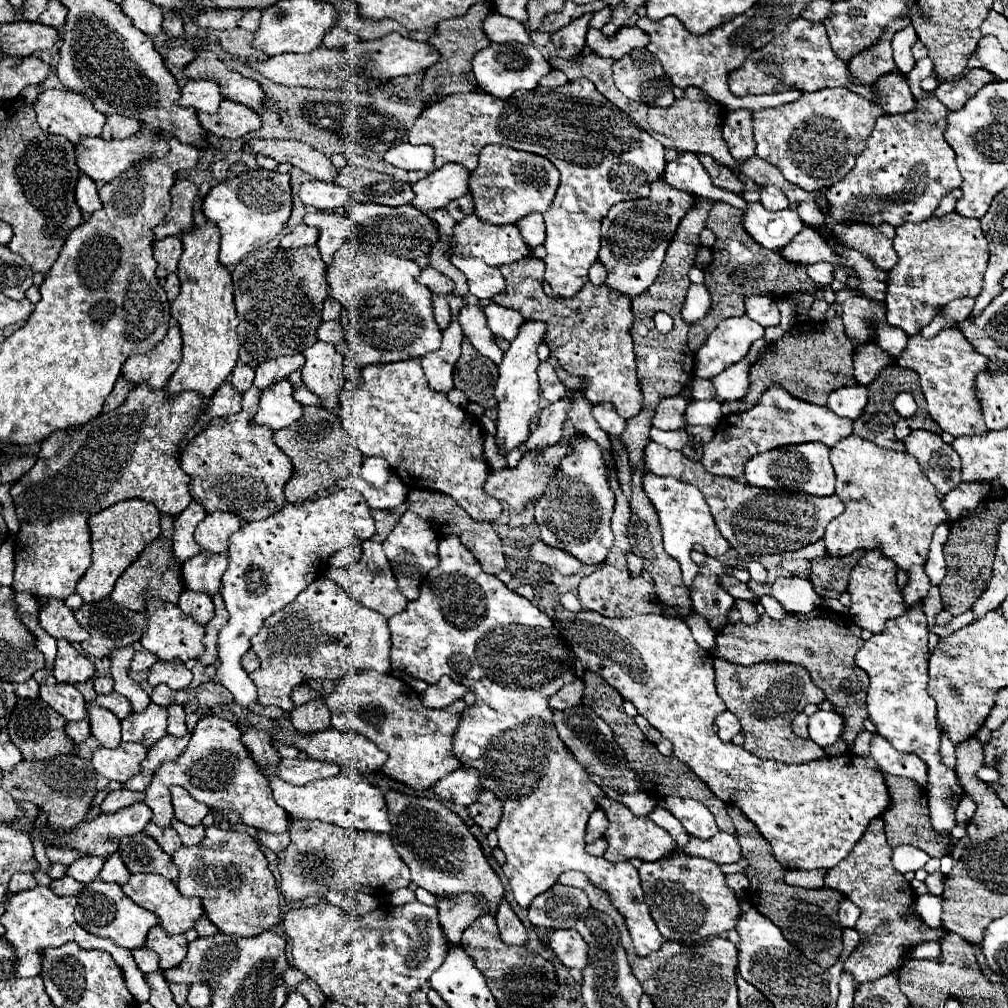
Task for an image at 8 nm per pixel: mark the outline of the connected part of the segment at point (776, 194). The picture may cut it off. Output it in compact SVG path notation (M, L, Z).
M758 186L760 192L760 204L766 210L784 210L788 208L788 198L784 196L784 192L776 186Z

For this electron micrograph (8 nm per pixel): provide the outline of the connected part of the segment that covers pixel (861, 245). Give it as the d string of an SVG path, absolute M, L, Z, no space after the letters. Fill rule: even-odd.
M824 212L828 220L828 228L836 234L842 244L850 244L852 248L870 256L870 260L882 268L892 270L898 262L898 254L892 248L892 240L896 236L894 226L880 224L880 226L864 226L864 224L836 224L830 214Z

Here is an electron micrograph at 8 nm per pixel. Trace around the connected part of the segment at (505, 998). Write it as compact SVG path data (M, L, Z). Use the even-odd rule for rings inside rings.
M488 914L476 918L462 936L464 952L474 960L476 968L484 974L486 984L498 1002L510 1002L520 1006L534 1006L548 1000L556 990L554 966L538 954L532 954L528 948L512 948L504 944L498 936L496 920Z

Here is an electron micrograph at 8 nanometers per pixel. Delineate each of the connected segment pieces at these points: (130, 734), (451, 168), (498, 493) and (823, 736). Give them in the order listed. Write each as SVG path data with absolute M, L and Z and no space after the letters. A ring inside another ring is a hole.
M148 704L142 712L132 712L128 718L122 720L122 740L132 742L140 740L152 746L156 740L164 738L166 732L168 712L166 708L158 708L156 704Z
M446 164L440 170L434 170L428 178L410 184L414 192L410 204L420 212L444 208L450 200L468 194L468 180L470 172L462 164Z
M558 442L548 452L544 452L544 456L522 456L520 464L514 470L492 470L484 482L484 492L516 510L524 510L528 500L536 500L544 494L544 486L548 486L548 480L552 472L556 472L556 464L560 464L560 456L564 456L564 452L568 452L568 442Z
M818 710L816 714L810 716L808 734L810 734L812 742L826 748L826 746L834 744L840 738L840 734L842 734L842 718L832 710L830 712Z

